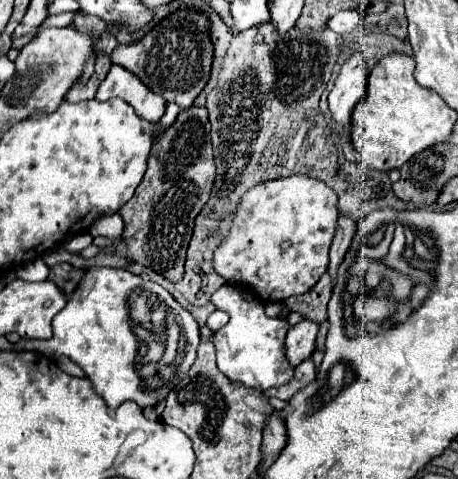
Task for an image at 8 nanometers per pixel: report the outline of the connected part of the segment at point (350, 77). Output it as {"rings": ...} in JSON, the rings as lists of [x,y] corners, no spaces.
{"rings":[[[361,53],[351,55],[343,63],[339,77],[335,81],[335,87],[329,93],[329,111],[337,125],[341,125],[345,129],[351,127],[353,109],[365,97],[367,77],[369,77],[369,69],[367,69]]]}

